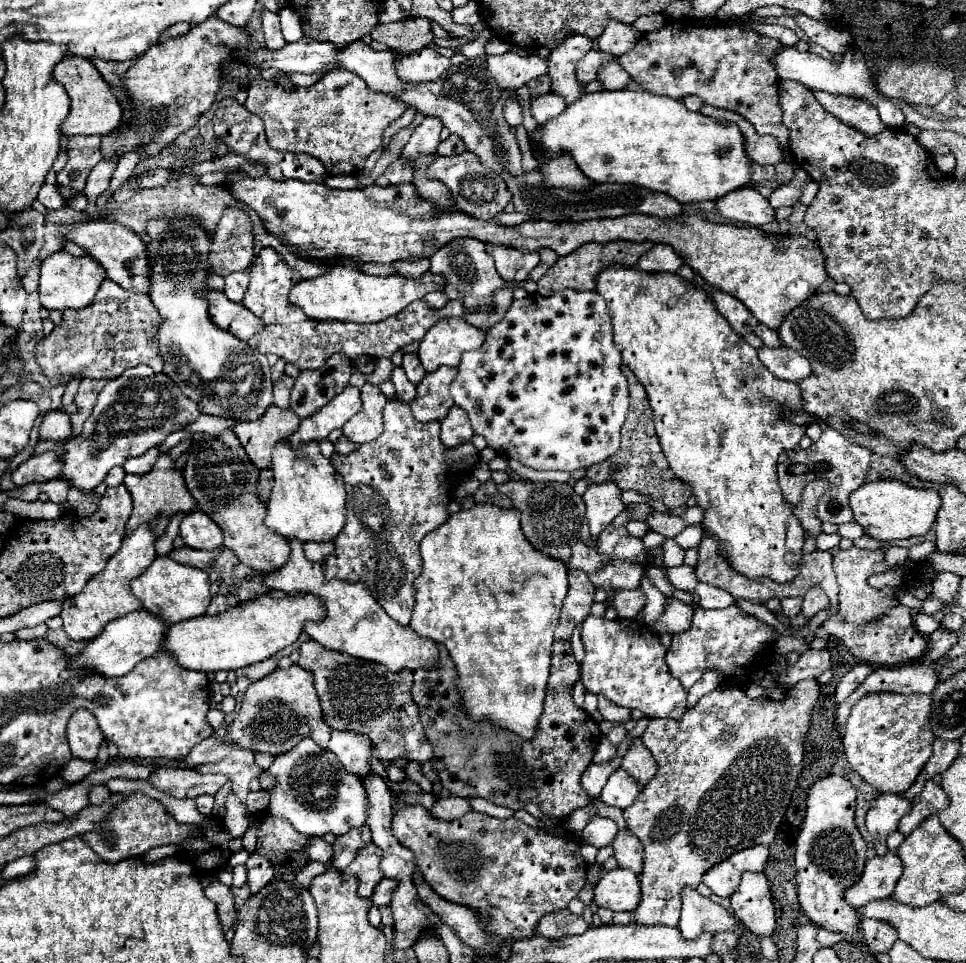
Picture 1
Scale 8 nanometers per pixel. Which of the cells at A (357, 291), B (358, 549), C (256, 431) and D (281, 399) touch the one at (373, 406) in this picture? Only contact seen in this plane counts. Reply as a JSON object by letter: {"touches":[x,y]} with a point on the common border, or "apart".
{"A":"apart","B":{"touches":[382,426]},"C":"apart","D":"apart"}

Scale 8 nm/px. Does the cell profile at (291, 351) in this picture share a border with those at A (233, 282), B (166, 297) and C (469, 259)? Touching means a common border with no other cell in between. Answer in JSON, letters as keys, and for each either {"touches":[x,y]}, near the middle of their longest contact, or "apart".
{"A":{"touches":[247,286]},"B":{"touches":[255,349]},"C":{"touches":[460,302]}}

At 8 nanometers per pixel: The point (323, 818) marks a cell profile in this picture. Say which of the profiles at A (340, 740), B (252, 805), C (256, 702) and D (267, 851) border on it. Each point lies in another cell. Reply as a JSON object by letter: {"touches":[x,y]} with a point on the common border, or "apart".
{"A":{"touches":[341,763]},"B":{"touches":[268,803]},"C":{"touches":[300,741]},"D":{"touches":[289,823]}}

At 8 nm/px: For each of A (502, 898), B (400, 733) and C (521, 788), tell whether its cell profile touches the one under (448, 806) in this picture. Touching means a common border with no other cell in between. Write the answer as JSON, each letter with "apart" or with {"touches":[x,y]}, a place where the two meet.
{"A":{"touches":[444,819]},"B":"apart","C":{"touches":[460,796]}}

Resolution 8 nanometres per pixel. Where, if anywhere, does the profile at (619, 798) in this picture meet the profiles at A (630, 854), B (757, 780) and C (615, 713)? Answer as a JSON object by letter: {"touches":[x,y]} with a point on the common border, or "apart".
{"A":"apart","B":{"touches":[633,800]},"C":"apart"}

